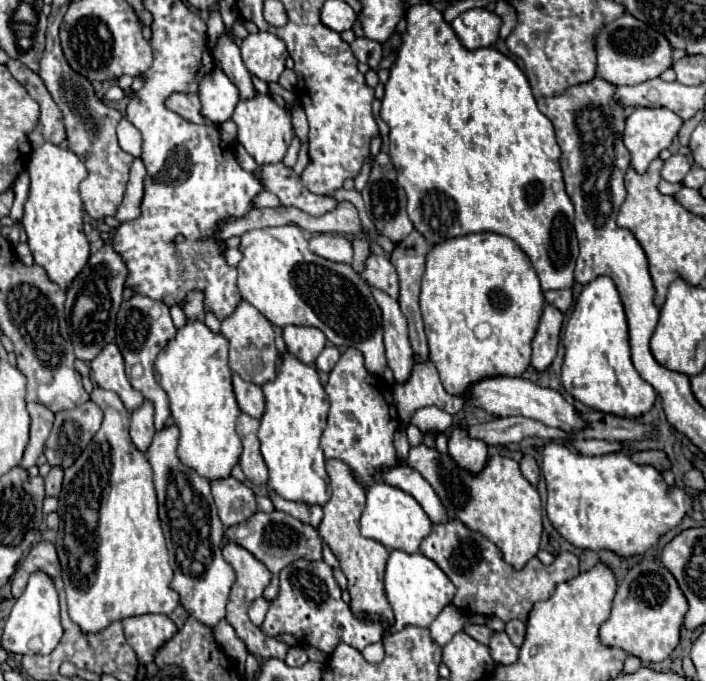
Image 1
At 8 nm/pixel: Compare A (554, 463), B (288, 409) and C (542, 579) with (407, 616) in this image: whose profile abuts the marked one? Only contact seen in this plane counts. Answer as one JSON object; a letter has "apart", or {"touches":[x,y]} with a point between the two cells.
{"A":"apart","B":"apart","C":{"touches":[442,571]}}

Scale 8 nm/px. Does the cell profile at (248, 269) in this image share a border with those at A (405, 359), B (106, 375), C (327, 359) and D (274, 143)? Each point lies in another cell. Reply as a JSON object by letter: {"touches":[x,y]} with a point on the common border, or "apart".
{"A":{"touches":[382,324]},"B":"apart","C":{"touches":[334,345]},"D":"apart"}

